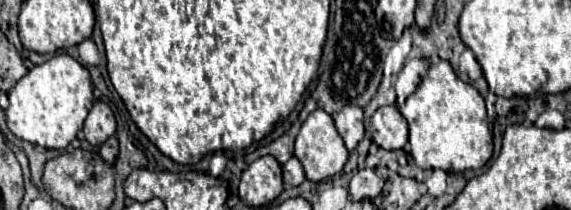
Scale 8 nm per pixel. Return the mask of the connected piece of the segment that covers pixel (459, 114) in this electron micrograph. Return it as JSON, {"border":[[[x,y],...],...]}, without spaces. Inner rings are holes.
{"border":[[[440,60],[438,64],[432,64],[426,78],[420,82],[418,90],[408,96],[406,104],[400,108],[402,116],[408,120],[410,126],[410,154],[416,162],[416,166],[424,170],[440,168],[444,172],[464,172],[464,170],[478,170],[482,168],[493,154],[493,136],[488,130],[486,120],[486,106],[484,98],[478,94],[476,88],[456,78],[452,66],[446,60]]]}

